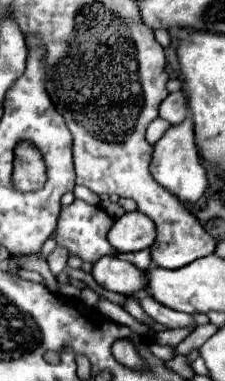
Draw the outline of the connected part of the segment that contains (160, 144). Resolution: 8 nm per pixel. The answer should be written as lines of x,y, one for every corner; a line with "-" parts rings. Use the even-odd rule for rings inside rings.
187,117
179,125
171,125
163,137
153,147
153,159
151,159
151,175
173,195
179,197
179,201
197,201
205,189
207,189
207,173
201,165
195,137
193,137
193,121

